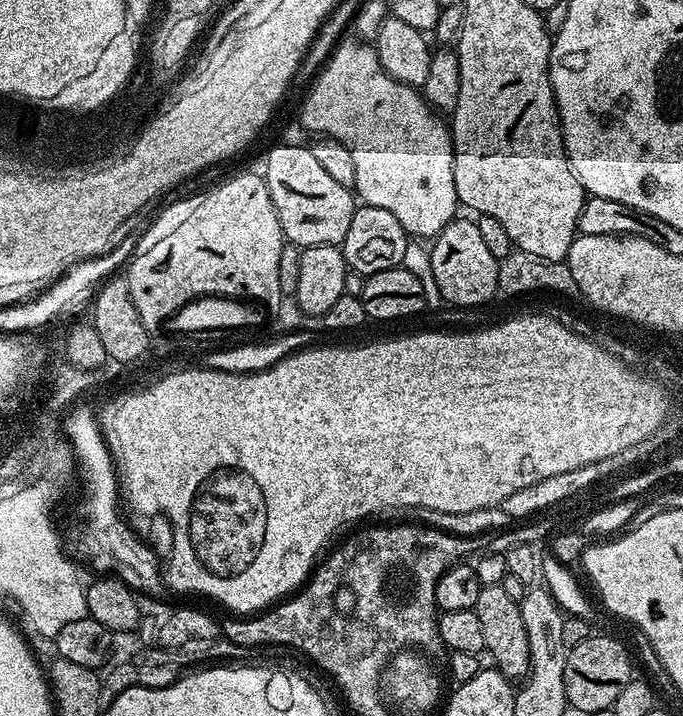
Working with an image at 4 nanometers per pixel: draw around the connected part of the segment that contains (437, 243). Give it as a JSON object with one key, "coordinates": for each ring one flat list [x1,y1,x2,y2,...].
{"coordinates":[[457,218,451,220,431,241,432,269,434,270,434,282,438,282,441,301,446,305,457,304,460,308,476,308,484,304,492,295,498,292,498,261,490,249,486,247,486,241,482,239,482,233,478,230,475,219,463,220]]}

